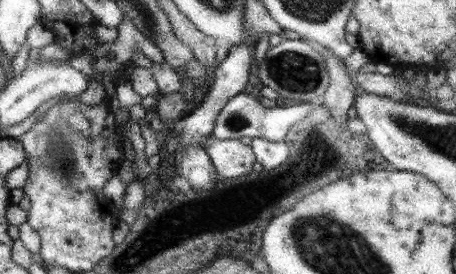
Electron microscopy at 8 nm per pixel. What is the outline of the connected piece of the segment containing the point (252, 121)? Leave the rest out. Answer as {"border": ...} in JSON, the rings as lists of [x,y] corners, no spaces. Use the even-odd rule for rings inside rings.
{"border":[[[238,93],[234,97],[230,97],[222,109],[218,111],[212,129],[212,135],[216,139],[240,139],[240,137],[254,137],[268,139],[268,141],[283,141],[284,136],[290,126],[299,122],[306,114],[310,112],[313,105],[308,102],[302,102],[299,105],[281,107],[280,104],[275,107],[264,107],[259,104],[258,100],[252,98],[248,94]]]}

